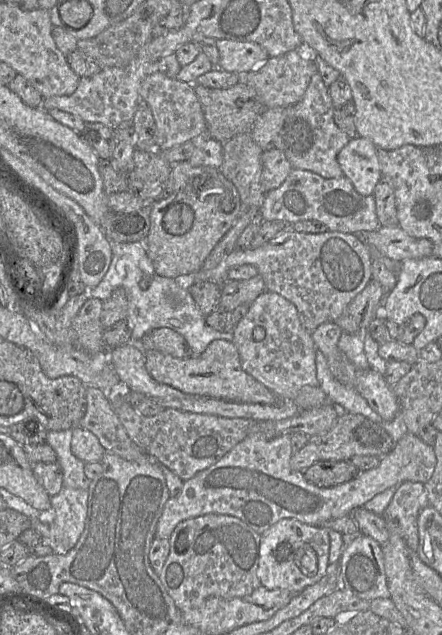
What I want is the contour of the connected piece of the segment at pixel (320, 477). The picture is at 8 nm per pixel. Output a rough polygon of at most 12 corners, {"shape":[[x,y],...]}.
{"shape":[[319,460],[304,471],[318,487],[353,480],[351,461]]}

